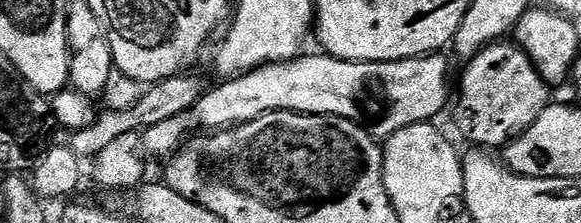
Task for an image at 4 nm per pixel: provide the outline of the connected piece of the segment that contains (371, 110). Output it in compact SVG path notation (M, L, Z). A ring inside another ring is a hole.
M441 52L425 57L400 59L399 61L341 61L329 55L306 57L299 55L293 61L272 61L258 69L251 69L237 77L215 84L210 93L204 95L190 109L174 118L166 119L155 126L148 126L142 133L142 148L151 158L166 159L182 148L191 135L199 131L217 131L243 125L256 119L262 113L311 113L317 117L343 117L361 125L371 137L385 139L404 127L422 122L433 122L442 113L446 100L451 100L450 65Z

